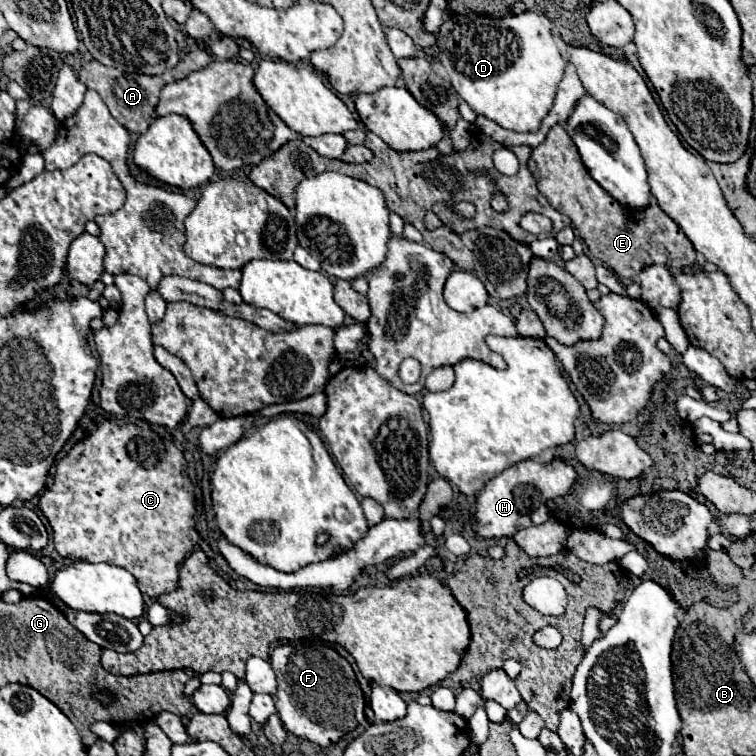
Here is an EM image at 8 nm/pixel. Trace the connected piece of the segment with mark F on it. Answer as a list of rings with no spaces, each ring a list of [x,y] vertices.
[[[283,643],[271,651],[269,661],[279,683],[275,707],[287,731],[329,747],[365,719],[365,699],[353,667],[333,647],[295,647],[293,643]]]

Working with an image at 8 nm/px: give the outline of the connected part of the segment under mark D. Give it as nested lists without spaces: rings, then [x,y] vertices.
[[[525,11],[521,15],[509,15],[503,19],[475,17],[473,21],[457,13],[447,15],[439,33],[437,33],[437,57],[447,69],[453,89],[469,103],[469,107],[487,119],[493,119],[505,129],[525,133],[537,131],[541,119],[549,113],[557,85],[563,77],[567,61],[561,57],[559,47],[553,39],[553,23],[545,15]]]

